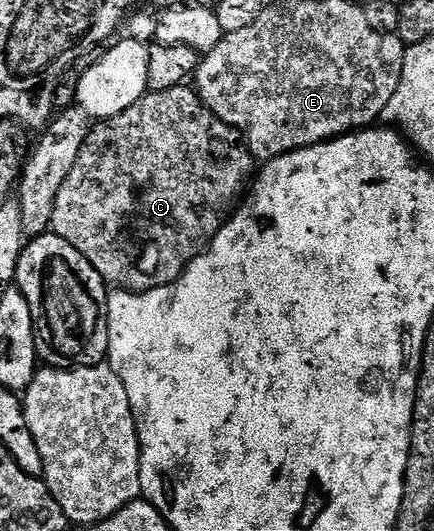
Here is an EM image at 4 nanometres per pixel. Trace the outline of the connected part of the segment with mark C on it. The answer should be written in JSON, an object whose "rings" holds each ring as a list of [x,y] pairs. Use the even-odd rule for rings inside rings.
{"rings":[[[183,85],[167,91],[150,91],[118,116],[103,119],[91,126],[90,135],[80,149],[80,157],[76,157],[76,165],[72,165],[72,173],[68,173],[64,185],[60,185],[60,193],[56,193],[56,209],[52,209],[50,225],[53,234],[64,237],[64,241],[68,241],[75,247],[93,265],[96,273],[100,273],[100,277],[105,279],[107,284],[135,293],[167,287],[169,283],[176,282],[186,270],[187,265],[209,247],[216,233],[220,233],[222,226],[238,210],[247,194],[248,184],[255,171],[256,160],[246,147],[243,136],[232,125],[220,121],[220,117],[213,115],[202,104],[202,98],[198,96],[193,86]]]}

